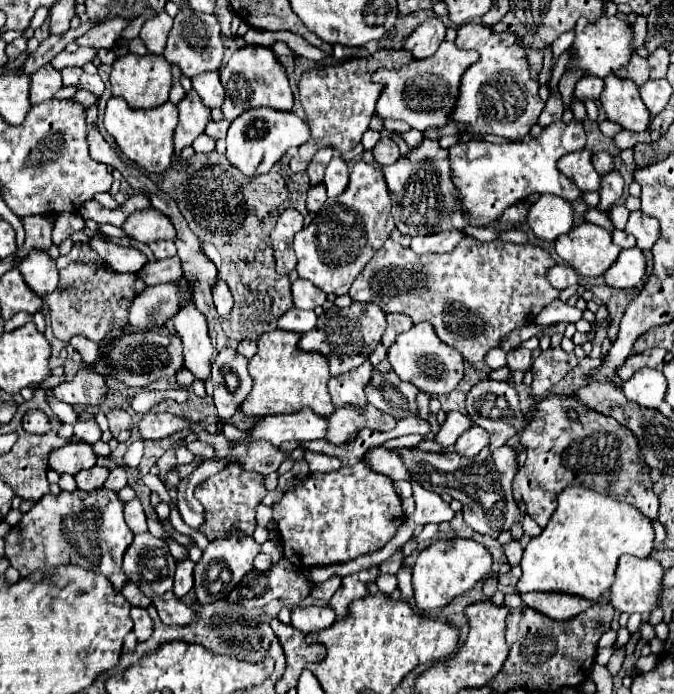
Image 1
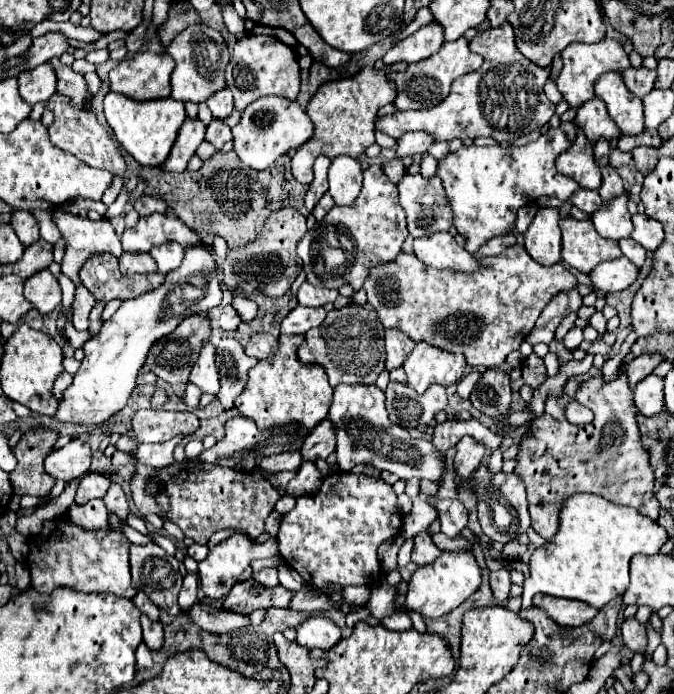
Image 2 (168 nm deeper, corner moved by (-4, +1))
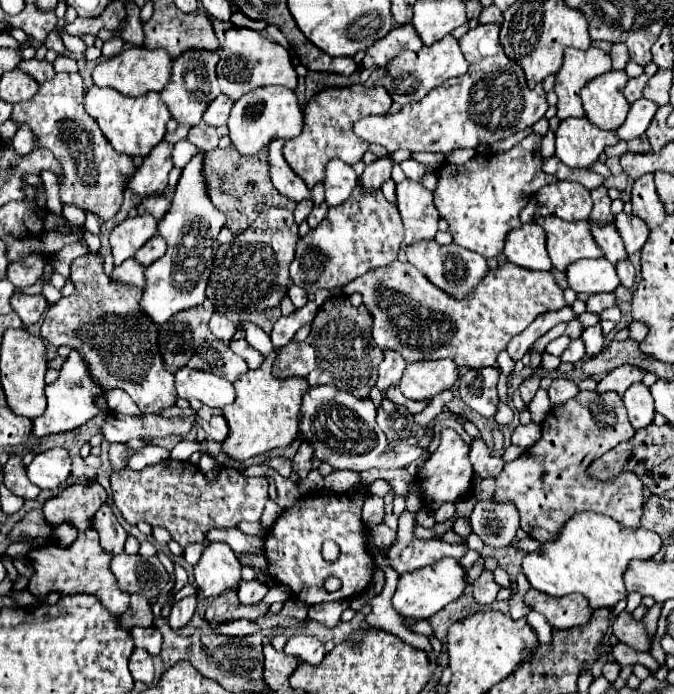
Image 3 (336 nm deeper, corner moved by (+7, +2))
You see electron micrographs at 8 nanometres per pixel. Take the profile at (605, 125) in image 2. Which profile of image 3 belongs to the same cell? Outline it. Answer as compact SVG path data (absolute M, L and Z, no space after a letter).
M587 118L563 120L555 132L555 156L569 168L589 170L605 146L617 144L615 132L593 126Z

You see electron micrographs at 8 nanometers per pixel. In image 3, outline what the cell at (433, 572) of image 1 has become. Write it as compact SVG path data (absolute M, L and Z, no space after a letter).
M443 558L433 566L425 566L407 574L399 576L397 592L393 596L393 608L403 616L411 620L425 620L437 614L441 608L445 608L449 602L457 600L465 590L465 570L461 564L453 558Z

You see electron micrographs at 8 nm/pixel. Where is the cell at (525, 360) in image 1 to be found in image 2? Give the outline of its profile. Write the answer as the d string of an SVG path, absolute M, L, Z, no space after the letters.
M534 353L530 357L524 359L522 365L522 381L530 387L538 387L542 381L546 379L546 367L544 367L544 359L536 357Z

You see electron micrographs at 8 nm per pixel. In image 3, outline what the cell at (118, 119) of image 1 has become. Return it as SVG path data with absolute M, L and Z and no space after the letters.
M91 86L85 94L85 110L97 120L107 140L113 144L117 152L129 156L147 156L165 136L165 126L171 120L171 114L161 100L159 92L147 92L139 98L127 98L113 88Z

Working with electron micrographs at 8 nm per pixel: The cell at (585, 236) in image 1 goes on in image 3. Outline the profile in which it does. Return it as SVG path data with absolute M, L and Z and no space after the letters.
M557 216L535 220L547 236L547 252L557 270L565 270L581 258L601 258L601 248L593 240L589 222L565 222Z

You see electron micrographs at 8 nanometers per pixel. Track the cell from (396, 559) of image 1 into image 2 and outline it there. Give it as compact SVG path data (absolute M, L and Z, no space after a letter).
M420 533L414 537L414 551L412 551L412 561L418 565L428 565L432 563L442 551L432 543L428 533Z

